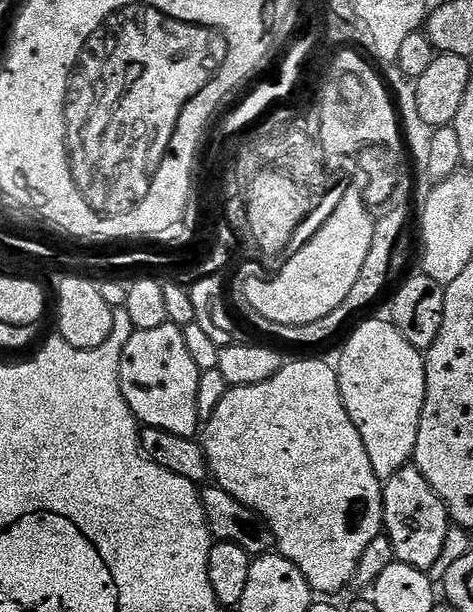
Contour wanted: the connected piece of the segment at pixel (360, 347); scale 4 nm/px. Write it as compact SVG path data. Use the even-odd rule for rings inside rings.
M370 319L367 323L360 324L347 337L346 344L342 347L342 356L336 362L336 370L344 409L348 409L348 417L352 417L356 433L360 433L364 449L368 449L368 461L372 461L376 477L385 481L414 458L416 437L420 433L420 417L424 413L426 400L426 361L423 352L404 341L393 323L382 319Z

